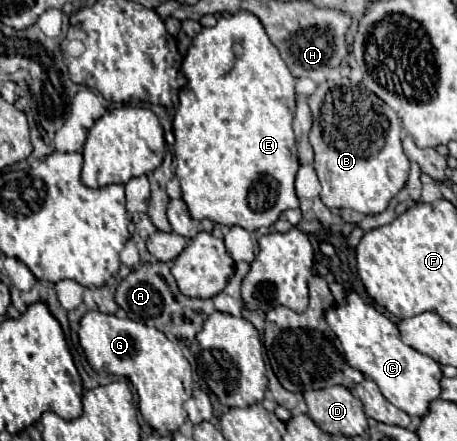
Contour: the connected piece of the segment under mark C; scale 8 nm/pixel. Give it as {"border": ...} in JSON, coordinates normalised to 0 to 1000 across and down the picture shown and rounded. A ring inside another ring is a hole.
{"border":[[[764,655],[751,692],[733,687],[711,705],[711,728],[746,773],[759,823],[772,837],[790,841],[799,855],[816,859],[851,914],[899,946],[926,946],[934,937],[939,914],[965,891],[961,823],[939,805],[926,805],[886,782],[860,728],[851,728],[816,692],[799,687],[772,655]]]}

